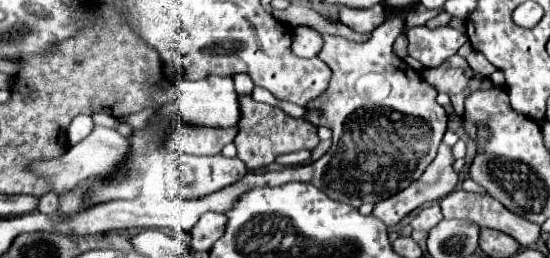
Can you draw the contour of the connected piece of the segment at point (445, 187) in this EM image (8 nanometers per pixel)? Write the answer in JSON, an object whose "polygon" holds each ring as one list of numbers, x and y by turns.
{"polygon":[[442,143,440,149,438,149,438,155,436,159,428,165,428,169,422,173,420,179,416,179,410,187,406,187,404,191,400,191,398,195,392,195,392,199,384,199,382,203,376,203,374,205,374,217,378,217,386,227,392,227,392,225,398,225,410,211,418,209,420,205,424,203,432,203,432,201,438,201,442,197,446,197,450,191,454,191,454,187,458,185,460,181,460,175,458,171,454,171,454,155,452,155,452,147]]}

